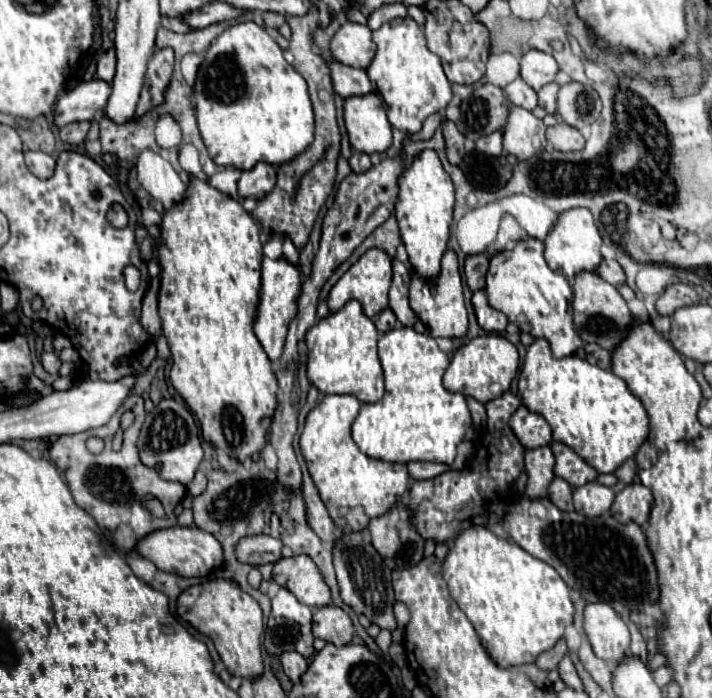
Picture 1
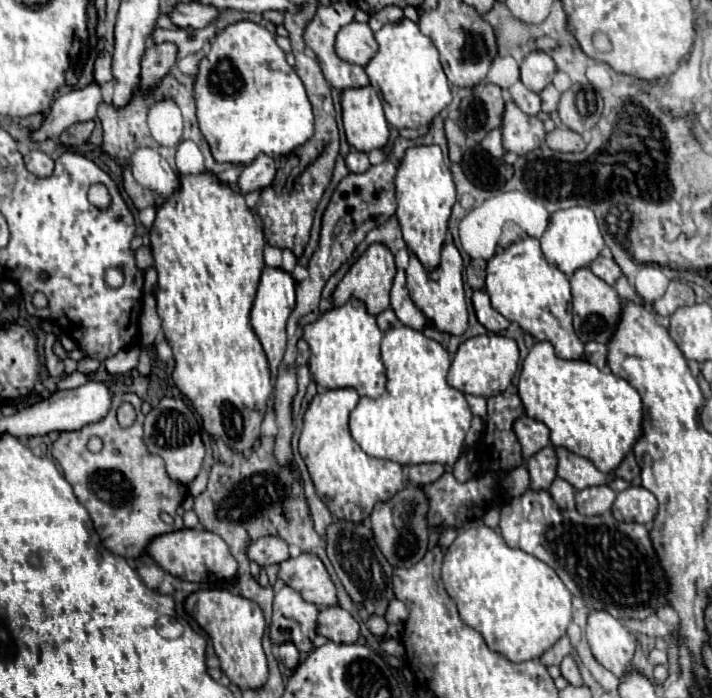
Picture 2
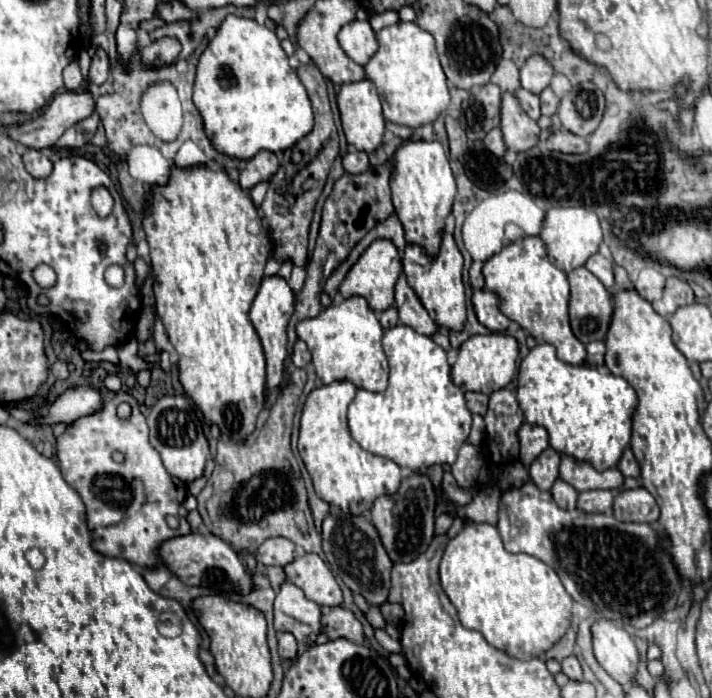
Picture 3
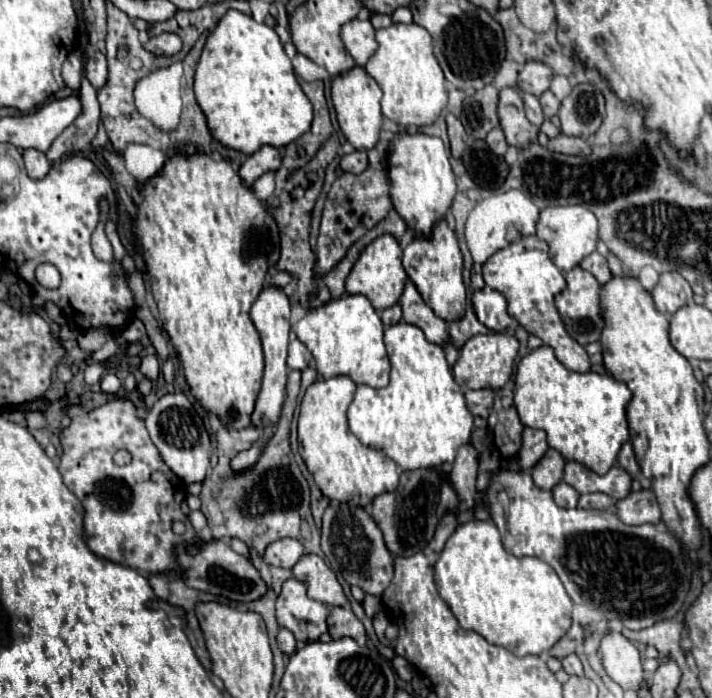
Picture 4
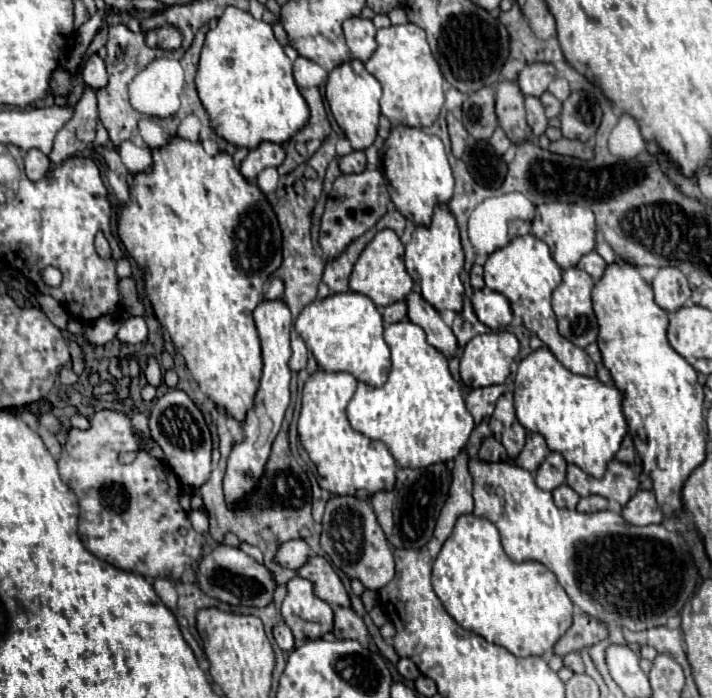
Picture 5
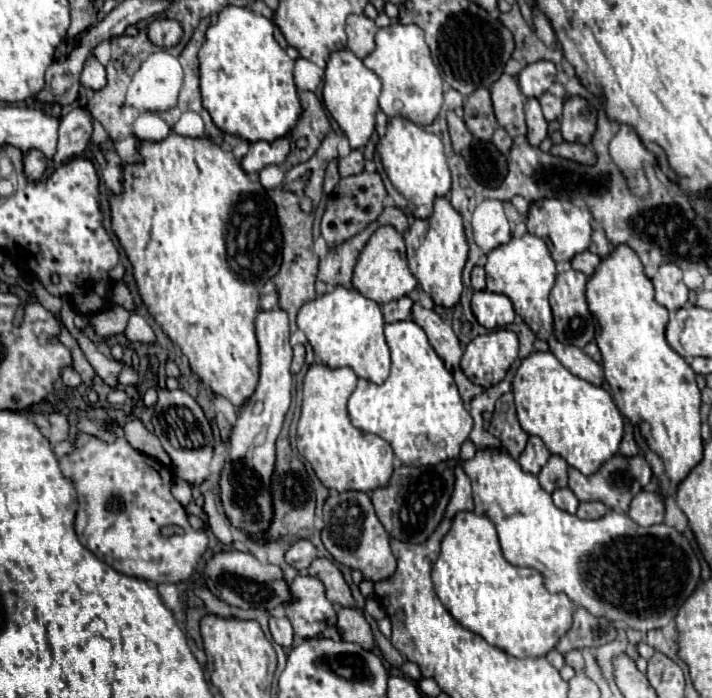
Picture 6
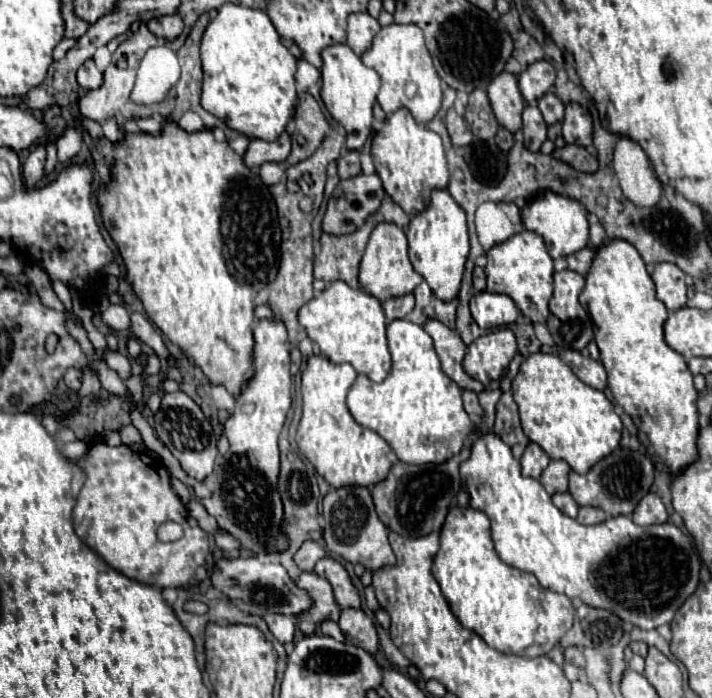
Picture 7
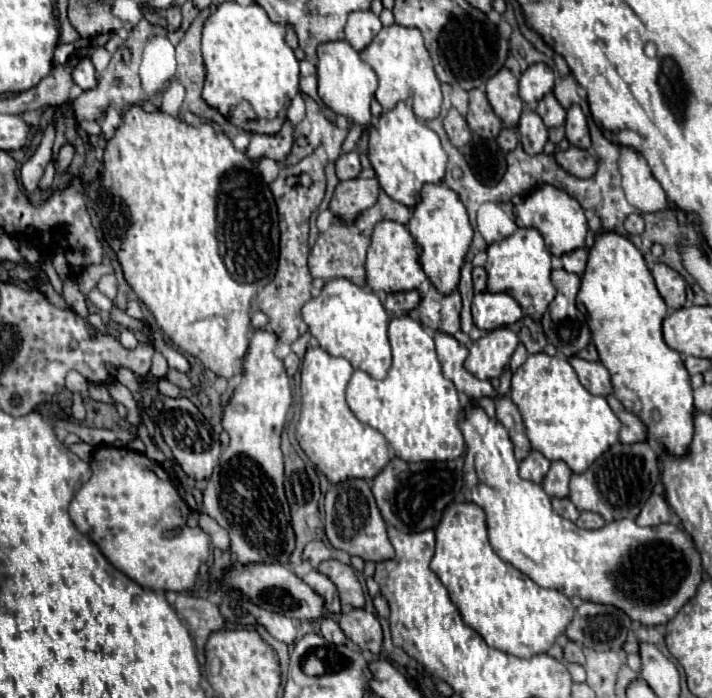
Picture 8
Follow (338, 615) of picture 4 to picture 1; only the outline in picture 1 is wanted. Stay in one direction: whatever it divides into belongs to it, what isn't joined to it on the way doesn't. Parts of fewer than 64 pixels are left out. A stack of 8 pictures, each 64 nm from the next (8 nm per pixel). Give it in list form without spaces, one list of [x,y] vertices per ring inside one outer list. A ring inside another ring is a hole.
[[[322,606],[314,608],[314,628],[316,638],[324,638],[326,642],[332,642],[336,646],[350,644],[356,628],[350,620],[350,616],[338,608],[338,606]]]

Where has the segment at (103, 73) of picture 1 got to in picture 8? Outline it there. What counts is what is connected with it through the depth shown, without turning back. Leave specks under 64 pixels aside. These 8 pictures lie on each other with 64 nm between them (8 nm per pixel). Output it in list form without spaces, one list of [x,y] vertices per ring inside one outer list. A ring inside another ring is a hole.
[[[88,58],[80,60],[80,64],[76,64],[74,72],[72,72],[74,82],[82,88],[82,90],[90,90],[96,86],[96,70],[92,66],[92,62]]]

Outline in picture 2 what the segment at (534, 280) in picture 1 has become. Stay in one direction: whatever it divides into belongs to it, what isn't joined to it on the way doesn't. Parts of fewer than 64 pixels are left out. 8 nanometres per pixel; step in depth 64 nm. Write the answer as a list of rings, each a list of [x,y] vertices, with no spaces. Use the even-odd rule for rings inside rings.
[[[522,238],[494,254],[486,266],[486,292],[490,294],[492,306],[510,322],[518,322],[522,330],[532,334],[538,342],[550,342],[556,356],[564,360],[580,360],[584,344],[572,330],[570,308],[570,284],[564,272],[548,264],[536,238]]]

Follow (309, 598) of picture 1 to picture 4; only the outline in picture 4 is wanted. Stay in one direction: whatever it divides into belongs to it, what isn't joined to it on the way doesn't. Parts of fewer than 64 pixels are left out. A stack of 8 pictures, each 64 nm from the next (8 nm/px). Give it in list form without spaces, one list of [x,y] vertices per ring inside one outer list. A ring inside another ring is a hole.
[[[316,554],[302,556],[300,562],[292,568],[292,572],[294,578],[302,582],[306,580],[310,598],[324,602],[326,606],[348,606],[348,600],[336,574],[328,568],[328,564],[320,556]]]

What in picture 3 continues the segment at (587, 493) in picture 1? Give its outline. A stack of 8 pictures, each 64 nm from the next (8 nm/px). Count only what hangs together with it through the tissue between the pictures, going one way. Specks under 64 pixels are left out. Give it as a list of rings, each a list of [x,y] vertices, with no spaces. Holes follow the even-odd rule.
[[[590,490],[578,494],[578,508],[584,512],[606,512],[612,508],[614,492],[610,490]]]

